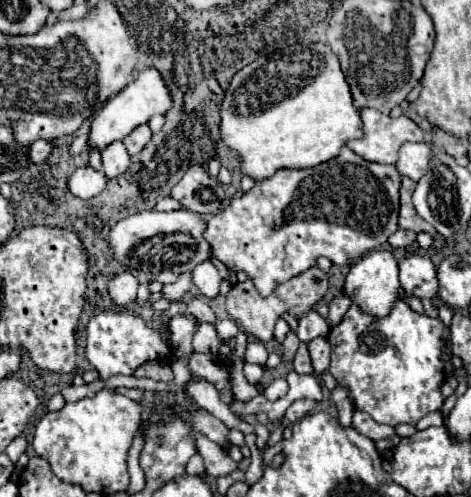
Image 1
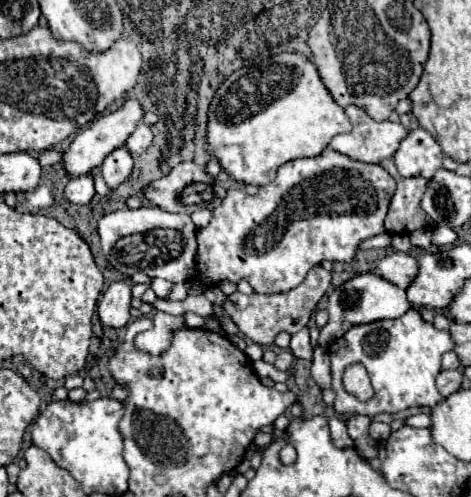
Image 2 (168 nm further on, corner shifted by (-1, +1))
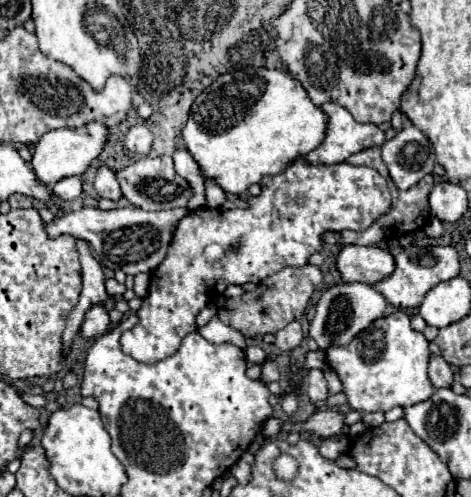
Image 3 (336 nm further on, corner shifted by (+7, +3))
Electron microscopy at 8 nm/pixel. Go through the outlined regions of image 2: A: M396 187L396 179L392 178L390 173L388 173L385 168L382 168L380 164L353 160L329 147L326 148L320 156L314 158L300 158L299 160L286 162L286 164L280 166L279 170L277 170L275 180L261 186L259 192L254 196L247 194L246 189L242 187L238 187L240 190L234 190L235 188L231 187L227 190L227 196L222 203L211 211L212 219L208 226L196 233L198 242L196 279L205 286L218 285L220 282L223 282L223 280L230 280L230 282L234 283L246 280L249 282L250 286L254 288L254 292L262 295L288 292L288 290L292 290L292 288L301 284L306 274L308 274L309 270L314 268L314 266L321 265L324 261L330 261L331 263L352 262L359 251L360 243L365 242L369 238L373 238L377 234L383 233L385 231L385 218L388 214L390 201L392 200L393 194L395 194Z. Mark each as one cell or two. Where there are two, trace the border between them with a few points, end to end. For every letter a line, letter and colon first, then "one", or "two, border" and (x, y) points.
A: one

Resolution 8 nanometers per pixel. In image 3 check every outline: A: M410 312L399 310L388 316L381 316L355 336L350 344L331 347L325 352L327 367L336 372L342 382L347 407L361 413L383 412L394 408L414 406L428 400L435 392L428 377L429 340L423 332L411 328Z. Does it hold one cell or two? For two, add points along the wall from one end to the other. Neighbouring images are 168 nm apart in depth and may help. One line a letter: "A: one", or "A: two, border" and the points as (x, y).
A: one

